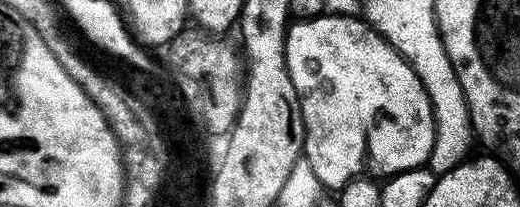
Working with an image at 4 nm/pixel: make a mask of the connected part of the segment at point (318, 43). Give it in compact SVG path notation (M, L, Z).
M327 16L294 20L285 35L285 62L301 101L305 124L303 157L309 161L322 186L333 191L341 190L348 181L362 176L366 170L378 178L388 179L407 169L422 168L428 162L437 138L437 123L425 84L417 78L410 62L368 21L360 16Z

